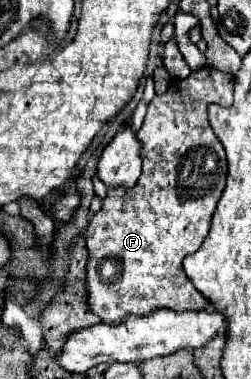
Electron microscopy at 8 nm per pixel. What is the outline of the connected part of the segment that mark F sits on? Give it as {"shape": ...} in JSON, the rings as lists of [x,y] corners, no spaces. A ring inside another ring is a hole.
{"shape":[[[204,66],[184,80],[172,80],[162,96],[154,96],[138,140],[142,144],[142,176],[138,184],[126,192],[124,188],[108,190],[100,212],[94,214],[86,230],[88,248],[88,304],[106,324],[122,324],[130,314],[148,316],[158,308],[170,310],[202,310],[208,300],[190,284],[182,270],[182,260],[194,254],[208,234],[212,214],[226,184],[226,154],[222,142],[210,128],[208,106],[232,104],[234,76]]]}

